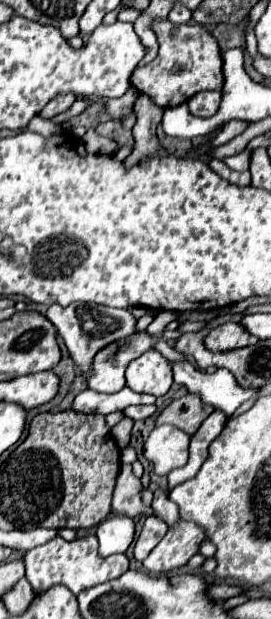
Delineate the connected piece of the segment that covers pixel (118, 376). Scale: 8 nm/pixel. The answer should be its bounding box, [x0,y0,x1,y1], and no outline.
[86,331,158,393]

